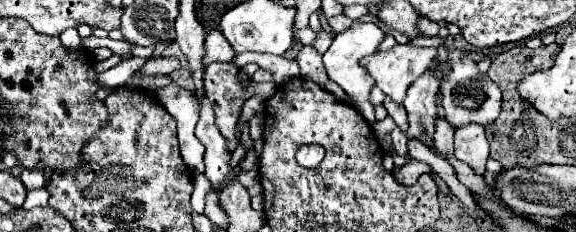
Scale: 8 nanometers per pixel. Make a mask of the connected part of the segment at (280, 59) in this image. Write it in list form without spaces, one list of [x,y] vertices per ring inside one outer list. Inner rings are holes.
[[[244,52],[244,54],[238,54],[234,58],[234,64],[238,68],[246,66],[246,64],[258,64],[260,68],[268,70],[274,78],[276,84],[286,84],[288,80],[296,80],[300,78],[300,70],[298,70],[298,64],[294,60],[288,60],[284,56],[274,56],[274,54],[260,54],[260,52]]]

